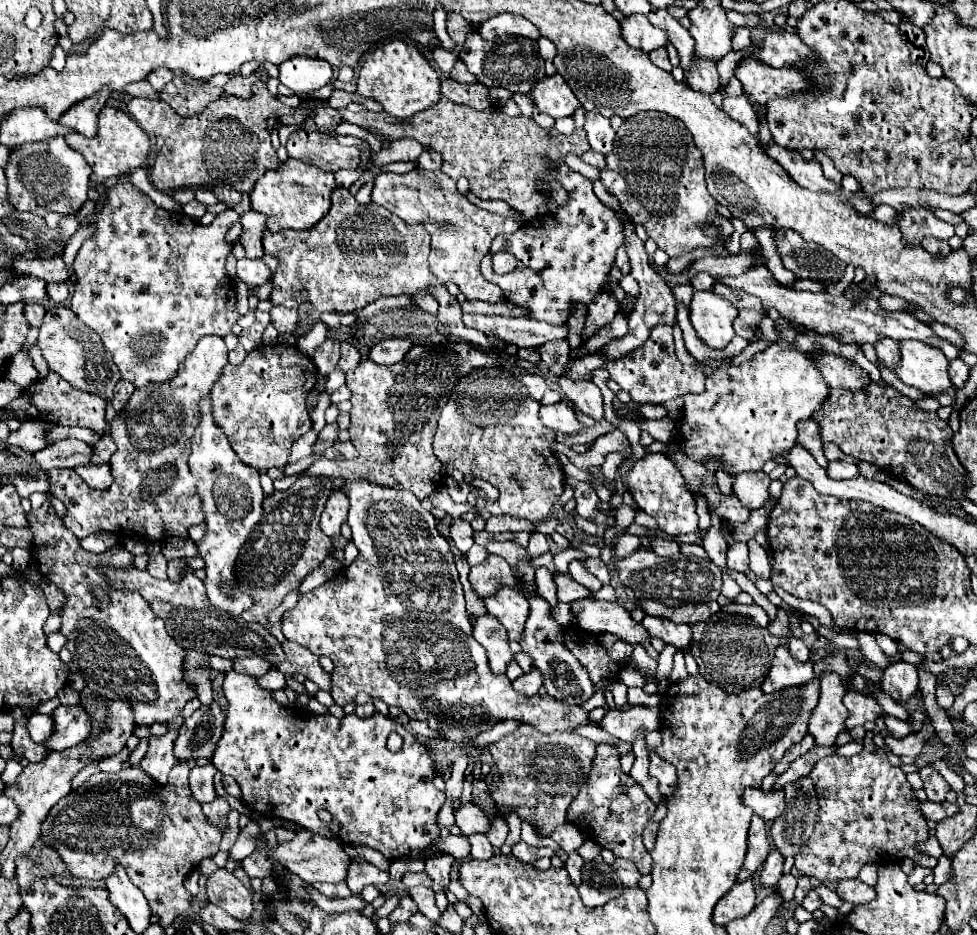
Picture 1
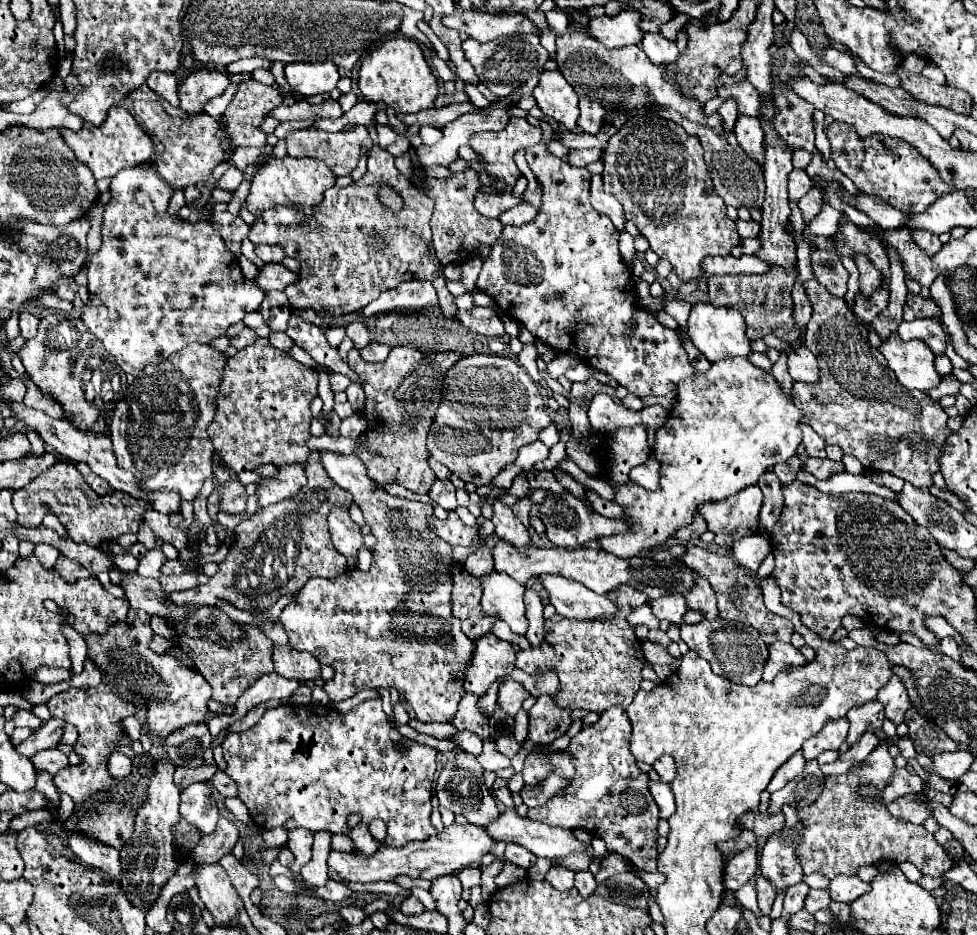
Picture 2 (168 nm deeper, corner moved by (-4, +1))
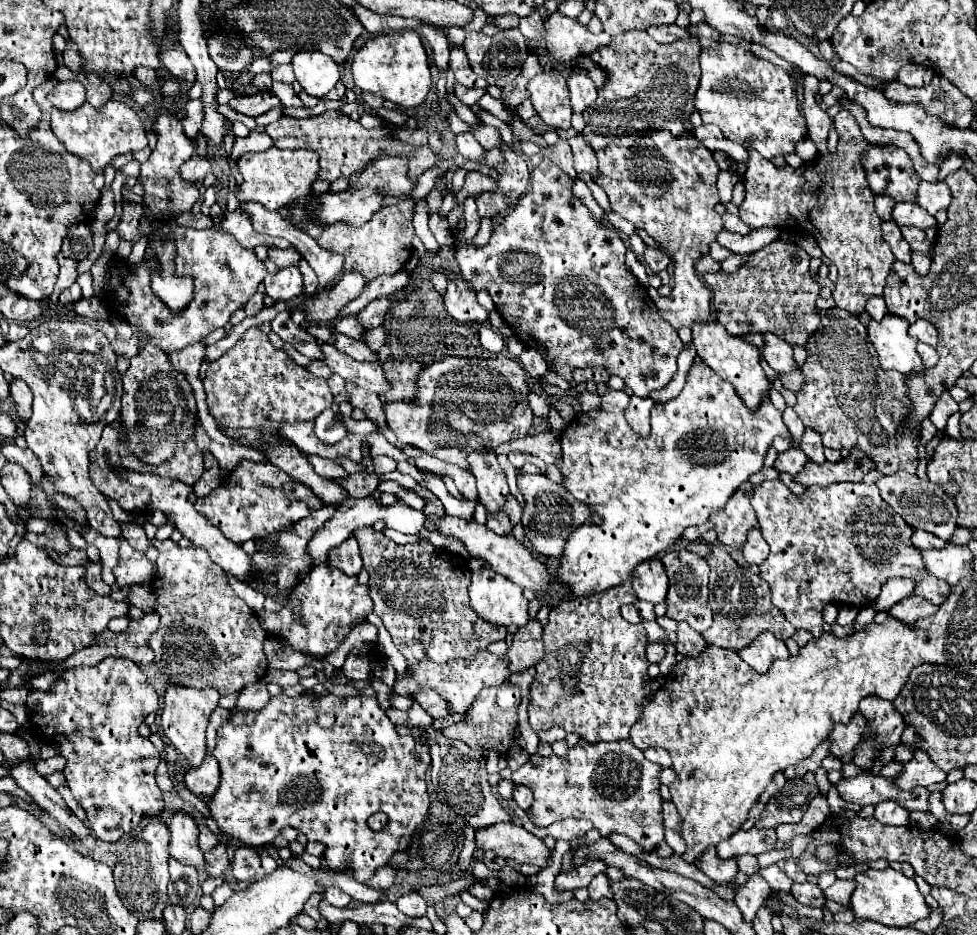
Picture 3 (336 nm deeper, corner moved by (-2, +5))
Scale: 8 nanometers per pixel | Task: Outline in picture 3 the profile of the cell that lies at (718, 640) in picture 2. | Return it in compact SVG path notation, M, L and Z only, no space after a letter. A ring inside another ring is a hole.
M678 622L678 644L676 644L676 652L684 654L684 656L700 656L702 648L708 648L710 644L702 638L702 634L698 634L696 630L692 630L686 622Z

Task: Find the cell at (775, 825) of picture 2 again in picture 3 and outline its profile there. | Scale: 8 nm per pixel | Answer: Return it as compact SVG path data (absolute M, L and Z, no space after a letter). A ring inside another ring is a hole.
M750 828L732 834L728 840L722 840L716 850L720 858L738 858L742 854L762 854L776 846L776 828Z

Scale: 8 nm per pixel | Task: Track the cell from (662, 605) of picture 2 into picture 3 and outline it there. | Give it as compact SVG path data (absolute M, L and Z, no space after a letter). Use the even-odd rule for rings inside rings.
M658 558L646 560L636 566L632 574L632 584L636 590L636 596L640 600L660 604L666 602L668 596L668 578L662 562Z

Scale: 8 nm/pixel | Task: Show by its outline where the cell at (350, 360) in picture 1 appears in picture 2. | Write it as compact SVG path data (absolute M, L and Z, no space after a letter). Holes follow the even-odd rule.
M360 320L352 322L346 326L346 334L354 340L354 348L364 348L364 344L370 342L370 336L368 336L368 326Z

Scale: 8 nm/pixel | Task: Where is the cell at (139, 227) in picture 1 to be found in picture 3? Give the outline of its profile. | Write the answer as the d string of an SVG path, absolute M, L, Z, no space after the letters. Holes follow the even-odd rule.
M178 226L172 230L172 240L176 246L176 274L194 278L194 298L178 314L174 314L150 288L152 270L160 270L160 262L154 252L146 252L144 260L136 268L128 266L116 254L108 260L102 302L112 318L118 316L132 328L130 340L116 340L112 344L116 356L126 360L134 358L140 352L140 342L144 336L152 346L166 354L204 340L212 330L228 324L232 312L242 308L258 292L260 282L268 274L266 266L254 256L254 250L240 246L234 236L214 228L196 230L190 226Z

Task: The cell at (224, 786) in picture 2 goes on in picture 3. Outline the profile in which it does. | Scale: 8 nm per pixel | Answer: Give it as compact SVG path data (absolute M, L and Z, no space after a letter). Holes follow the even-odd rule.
M206 756L202 766L190 768L184 776L186 788L192 794L214 794L220 786L220 766L214 756Z

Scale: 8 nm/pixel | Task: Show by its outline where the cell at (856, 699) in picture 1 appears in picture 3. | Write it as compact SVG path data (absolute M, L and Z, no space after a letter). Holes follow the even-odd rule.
M854 712L854 716L850 718L848 724L836 724L832 734L830 734L830 740L832 740L832 748L830 752L836 754L836 756L844 756L848 752L852 752L864 738L866 734L866 728L868 728L868 720L864 718L862 712Z

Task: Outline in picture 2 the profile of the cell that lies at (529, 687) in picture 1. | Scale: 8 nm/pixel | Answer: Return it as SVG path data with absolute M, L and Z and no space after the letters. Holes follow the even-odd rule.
M504 680L498 686L498 706L508 714L514 716L520 708L522 702L528 698L528 692L524 690L524 686L516 680Z

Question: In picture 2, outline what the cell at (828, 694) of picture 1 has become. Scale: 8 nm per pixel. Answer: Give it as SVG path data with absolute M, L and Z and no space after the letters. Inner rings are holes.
M846 718L828 722L814 738L804 742L804 746L802 746L804 760L810 762L826 750L838 750L842 746L842 742L846 740L846 734L848 734L848 720Z

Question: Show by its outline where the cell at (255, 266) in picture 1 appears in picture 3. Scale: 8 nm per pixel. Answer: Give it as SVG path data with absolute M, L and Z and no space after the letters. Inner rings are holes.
M288 266L276 274L268 274L264 278L264 286L272 300L288 300L302 294L302 274L296 266Z

